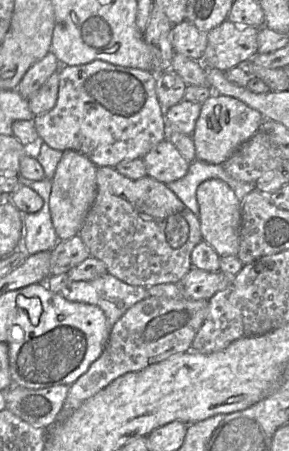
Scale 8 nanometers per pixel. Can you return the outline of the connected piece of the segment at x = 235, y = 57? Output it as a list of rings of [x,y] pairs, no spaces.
[[[225,20],[207,34],[207,47],[201,59],[205,68],[228,71],[244,66],[258,53],[260,28]]]

